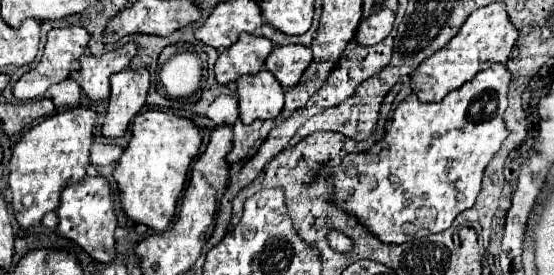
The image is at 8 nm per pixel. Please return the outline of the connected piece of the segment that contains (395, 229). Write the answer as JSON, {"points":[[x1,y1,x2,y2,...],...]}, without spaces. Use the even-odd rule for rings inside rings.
{"points":[[497,64,479,72,461,88,451,90,441,102,419,102,415,94,409,94,397,104,383,140,369,152,353,152,345,156,341,166,333,170,333,202,337,202,349,214,355,214,381,242,387,244,403,244,413,238,447,230,457,214,475,204,481,192,483,172,501,148,501,142,509,136,503,122,509,82,511,74,507,66]]}

